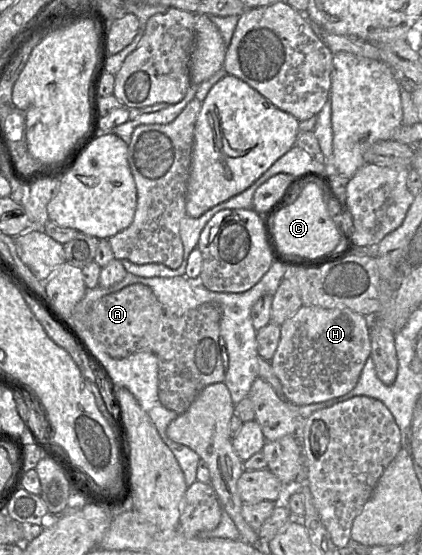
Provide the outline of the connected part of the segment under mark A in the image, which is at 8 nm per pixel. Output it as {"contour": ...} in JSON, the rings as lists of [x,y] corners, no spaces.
{"contour":[[[136,283],[128,285],[112,294],[106,294],[87,306],[85,313],[85,328],[105,347],[106,352],[113,358],[125,358],[138,352],[151,352],[158,359],[158,397],[161,404],[169,410],[181,414],[185,412],[191,403],[196,399],[202,389],[210,384],[224,382],[229,367],[228,352],[224,339],[221,337],[220,320],[222,318],[222,308],[216,302],[205,302],[194,309],[187,311],[180,317],[166,316],[160,302],[156,298],[152,289],[144,284]]]}

